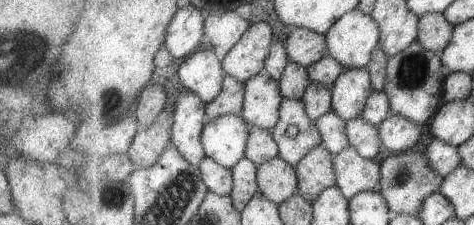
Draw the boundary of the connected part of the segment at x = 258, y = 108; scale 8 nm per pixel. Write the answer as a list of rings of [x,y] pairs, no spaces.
[[[266,72],[245,82],[244,110],[241,116],[249,126],[272,132],[280,120],[283,93],[280,82]]]

